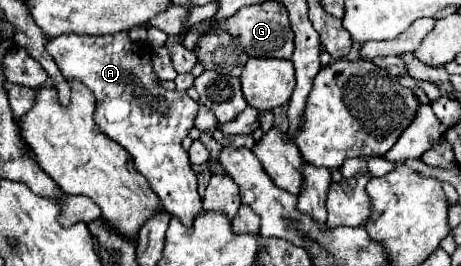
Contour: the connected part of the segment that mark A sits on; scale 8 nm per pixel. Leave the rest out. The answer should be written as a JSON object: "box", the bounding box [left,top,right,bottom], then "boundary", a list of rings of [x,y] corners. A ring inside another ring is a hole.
{"box":[47,32,201,226],"boundary":[[[125,32],[107,36],[89,34],[63,34],[59,38],[47,38],[47,52],[53,56],[65,80],[79,80],[95,96],[95,122],[103,134],[121,144],[135,162],[135,168],[147,178],[151,190],[159,196],[163,210],[177,216],[185,226],[191,226],[197,212],[201,212],[201,196],[197,192],[197,178],[189,166],[189,154],[183,150],[181,142],[193,128],[199,104],[191,100],[185,92],[165,90],[161,80],[153,72],[153,50],[149,42],[133,42]]]}

